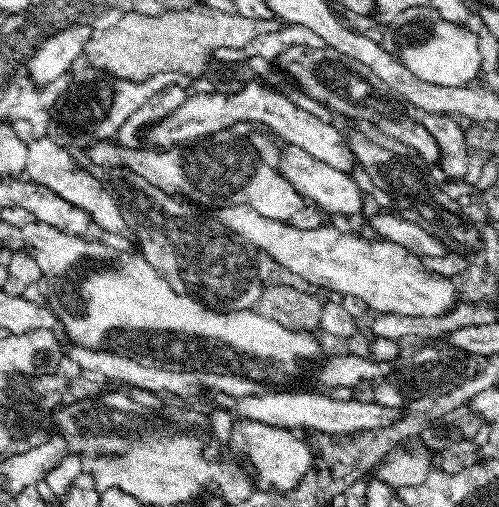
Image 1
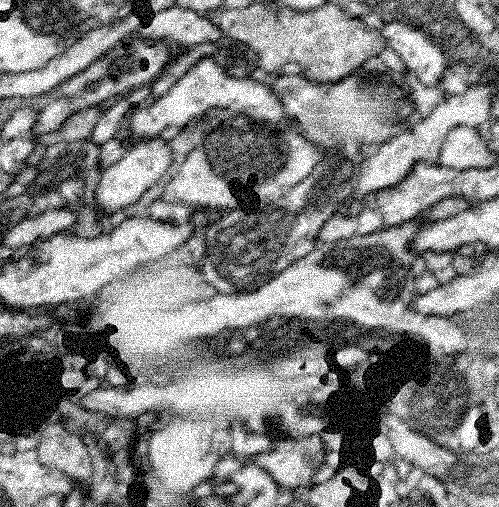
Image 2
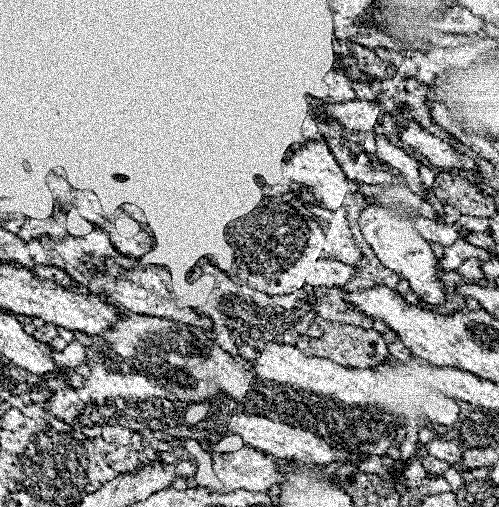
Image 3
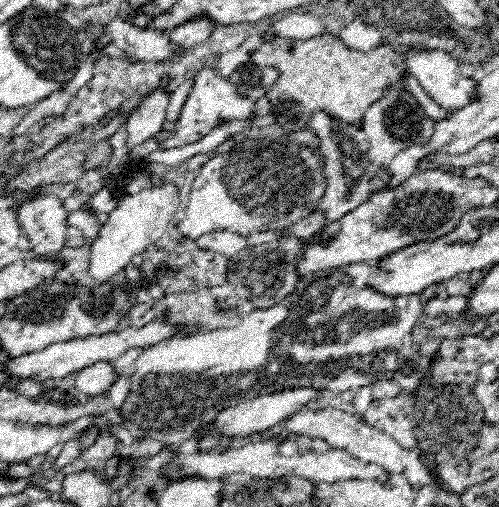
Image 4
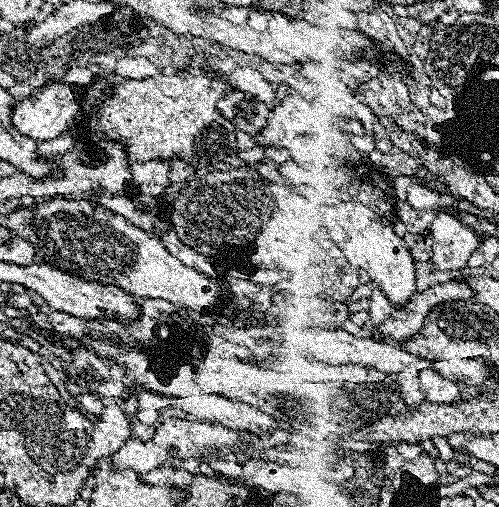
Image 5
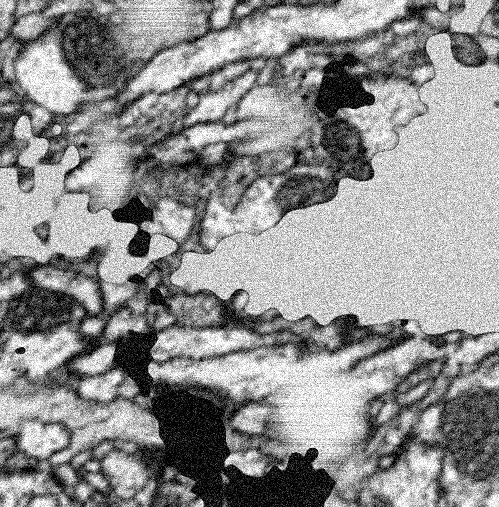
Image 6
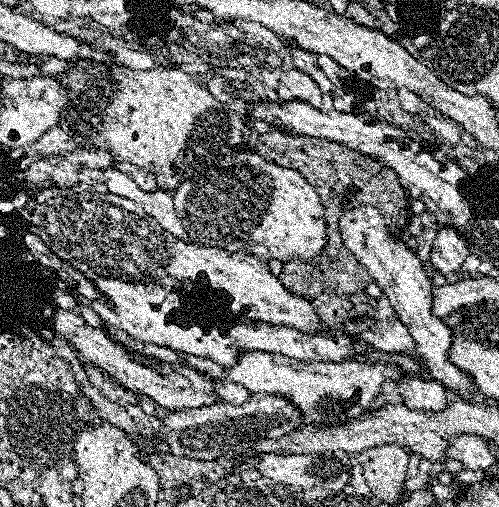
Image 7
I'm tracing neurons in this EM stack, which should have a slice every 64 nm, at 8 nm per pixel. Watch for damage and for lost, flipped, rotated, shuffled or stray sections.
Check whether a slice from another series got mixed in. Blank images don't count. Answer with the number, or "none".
none

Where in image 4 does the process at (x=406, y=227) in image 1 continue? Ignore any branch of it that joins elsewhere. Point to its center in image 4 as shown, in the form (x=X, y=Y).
(x=21, y=276)

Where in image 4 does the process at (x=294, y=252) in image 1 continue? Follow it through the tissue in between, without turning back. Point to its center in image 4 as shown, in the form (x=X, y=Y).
(x=49, y=314)

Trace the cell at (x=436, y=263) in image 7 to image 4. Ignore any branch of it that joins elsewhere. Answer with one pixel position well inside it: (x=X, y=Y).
(x=43, y=221)

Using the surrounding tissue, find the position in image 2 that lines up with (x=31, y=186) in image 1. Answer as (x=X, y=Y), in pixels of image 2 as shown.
(x=431, y=174)

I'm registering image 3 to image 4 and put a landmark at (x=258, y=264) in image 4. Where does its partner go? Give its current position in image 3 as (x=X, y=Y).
(x=267, y=326)

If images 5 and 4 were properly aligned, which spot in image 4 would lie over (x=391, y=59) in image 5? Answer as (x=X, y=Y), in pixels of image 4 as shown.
(x=113, y=48)

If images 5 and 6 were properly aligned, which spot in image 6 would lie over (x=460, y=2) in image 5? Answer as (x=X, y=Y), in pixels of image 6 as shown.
(x=103, y=2)

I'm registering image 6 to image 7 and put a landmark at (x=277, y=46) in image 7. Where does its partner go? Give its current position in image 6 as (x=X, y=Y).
(x=281, y=57)

